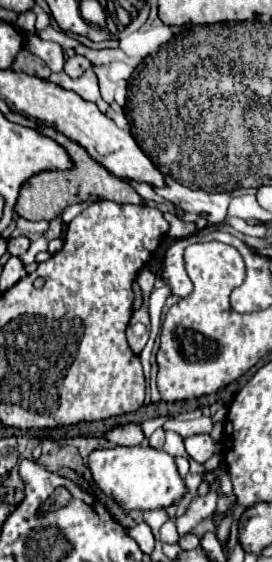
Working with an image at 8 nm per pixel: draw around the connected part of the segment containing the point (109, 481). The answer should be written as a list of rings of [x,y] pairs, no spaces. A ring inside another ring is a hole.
[[[118,445],[110,449],[96,449],[88,455],[88,467],[92,471],[94,483],[118,505],[122,505],[126,511],[162,509],[176,503],[186,491],[184,481],[176,471],[174,457],[154,447],[142,447],[142,445],[120,447]]]

